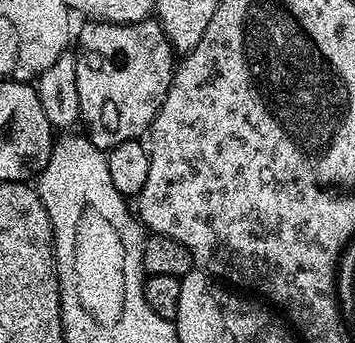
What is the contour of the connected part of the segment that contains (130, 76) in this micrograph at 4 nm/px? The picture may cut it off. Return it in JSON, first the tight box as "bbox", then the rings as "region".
{"bbox":[75,19,177,151],"region":[[[91,19],[86,24],[77,33],[77,41],[79,37],[83,54],[80,52],[75,58],[79,116],[82,124],[87,124],[86,136],[91,138],[97,148],[106,151],[126,141],[142,138],[150,130],[167,98],[167,88],[171,85],[177,68],[177,54],[163,34],[163,26],[155,19],[137,21],[133,25],[113,25],[110,21]]]}

